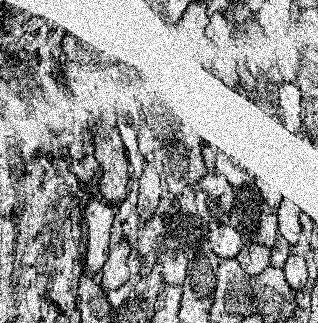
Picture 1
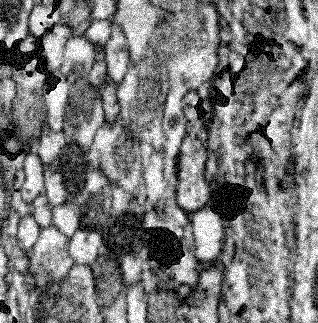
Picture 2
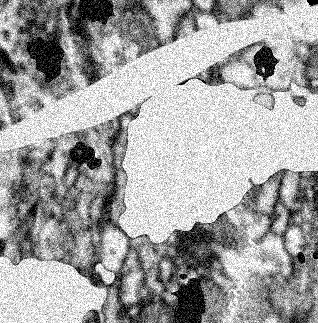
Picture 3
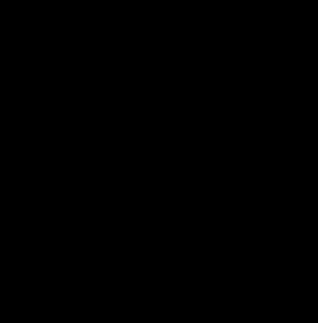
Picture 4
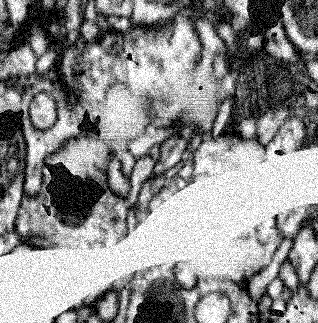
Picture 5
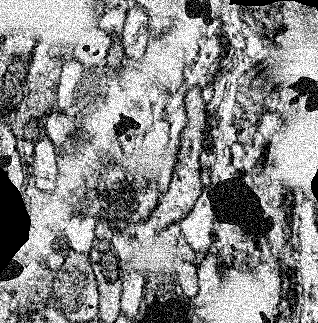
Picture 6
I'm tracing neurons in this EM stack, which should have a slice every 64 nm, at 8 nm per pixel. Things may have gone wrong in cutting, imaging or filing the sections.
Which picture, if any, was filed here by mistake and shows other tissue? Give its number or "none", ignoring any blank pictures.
5

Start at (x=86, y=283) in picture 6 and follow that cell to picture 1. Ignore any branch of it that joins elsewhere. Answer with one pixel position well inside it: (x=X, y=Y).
(x=234, y=297)

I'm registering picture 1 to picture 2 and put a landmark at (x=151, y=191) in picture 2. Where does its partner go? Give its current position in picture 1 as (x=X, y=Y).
(x=154, y=185)

